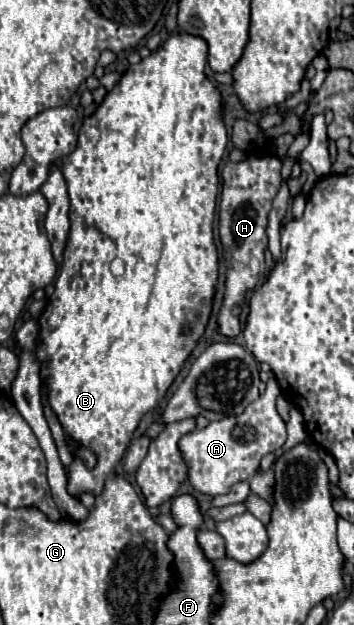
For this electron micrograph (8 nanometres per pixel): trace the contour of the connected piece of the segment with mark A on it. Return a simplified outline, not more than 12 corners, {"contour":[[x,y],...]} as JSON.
{"contour":[[280,388],[240,416],[178,442],[190,484],[208,496],[250,480],[286,442]]}

